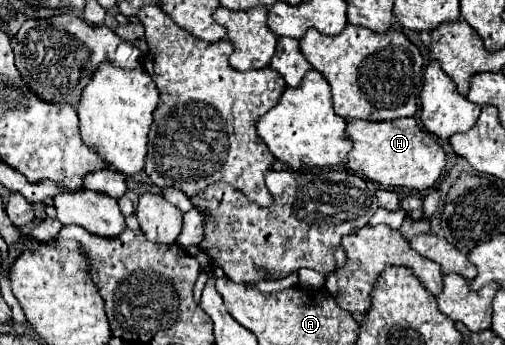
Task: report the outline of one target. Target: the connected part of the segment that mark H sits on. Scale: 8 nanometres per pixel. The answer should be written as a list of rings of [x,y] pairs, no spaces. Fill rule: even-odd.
[[[399,118],[389,122],[371,120],[349,120],[347,134],[353,138],[353,150],[347,156],[347,164],[355,174],[379,182],[387,188],[409,188],[427,190],[439,180],[447,166],[447,154],[433,134],[429,134],[415,118]]]

